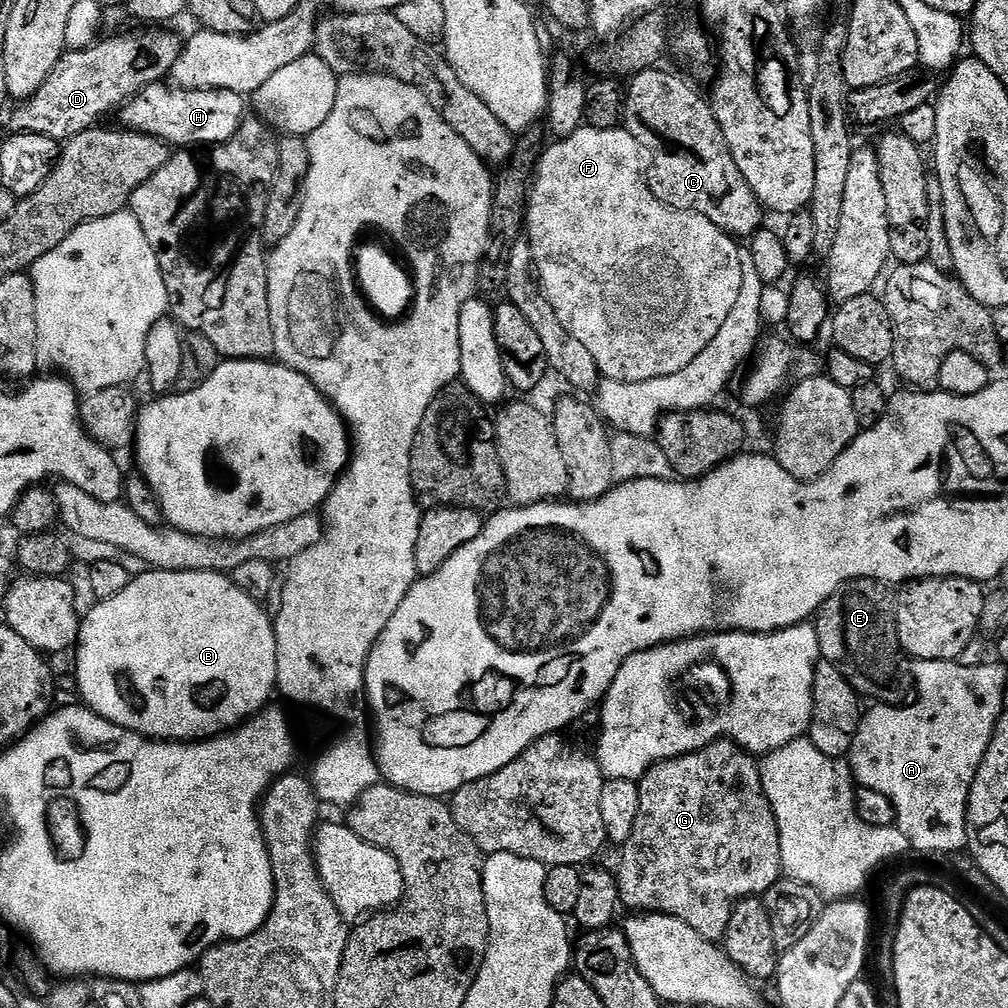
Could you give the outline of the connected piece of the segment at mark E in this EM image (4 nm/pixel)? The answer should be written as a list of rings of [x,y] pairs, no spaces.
[[[849,580],[820,607],[814,617],[814,627],[818,634],[821,657],[836,664],[865,697],[873,696],[873,701],[882,704],[904,706],[913,699],[917,691],[916,669],[912,657],[900,644],[894,604],[891,599],[888,601],[888,596],[883,590],[885,591],[874,580]]]

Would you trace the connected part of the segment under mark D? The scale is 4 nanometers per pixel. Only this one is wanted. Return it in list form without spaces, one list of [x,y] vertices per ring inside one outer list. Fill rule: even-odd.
[[[144,30],[101,39],[86,50],[65,51],[50,77],[31,96],[16,106],[10,118],[13,133],[42,134],[67,142],[95,127],[106,114],[119,111],[152,84],[163,81],[177,64],[184,42],[172,32]]]

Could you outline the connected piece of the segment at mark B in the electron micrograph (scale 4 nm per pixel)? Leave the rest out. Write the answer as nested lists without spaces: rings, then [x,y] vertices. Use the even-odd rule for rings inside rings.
[[[147,570],[140,576],[133,576],[129,584],[114,598],[93,603],[89,612],[83,613],[80,621],[80,638],[74,649],[76,655],[76,684],[84,695],[83,703],[102,718],[136,732],[149,740],[161,742],[199,742],[222,736],[247,724],[269,707],[268,704],[278,692],[278,646],[276,625],[270,612],[261,601],[255,600],[240,589],[231,575],[222,572],[162,572]]]

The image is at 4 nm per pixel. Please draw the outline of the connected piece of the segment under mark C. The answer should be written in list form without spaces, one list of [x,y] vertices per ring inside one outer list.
[[[659,67],[647,68],[645,72],[631,77],[629,84],[632,85],[627,85],[624,97],[623,127],[638,141],[650,161],[646,172],[648,188],[654,194],[654,198],[670,205],[671,208],[680,212],[697,212],[700,216],[710,218],[714,226],[718,226],[733,238],[750,238],[760,231],[765,223],[766,212],[757,200],[754,190],[750,190],[746,178],[742,178],[742,170],[738,170],[726,146],[726,138],[718,126],[718,118],[711,103],[705,97],[703,100],[682,77],[675,76],[672,72],[660,71]]]

